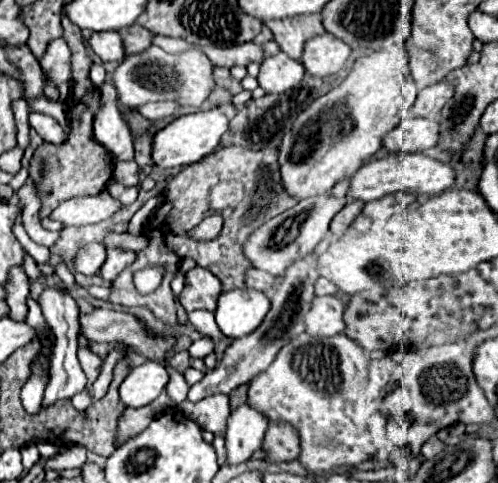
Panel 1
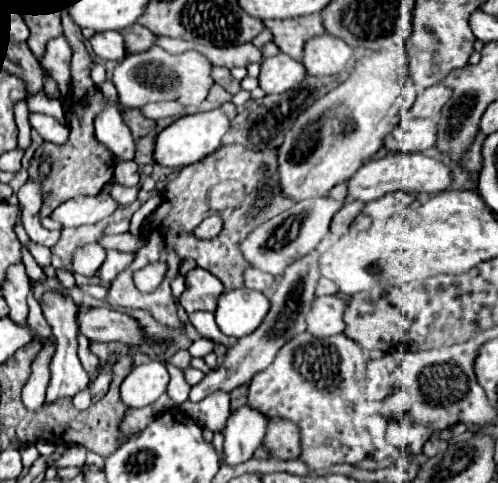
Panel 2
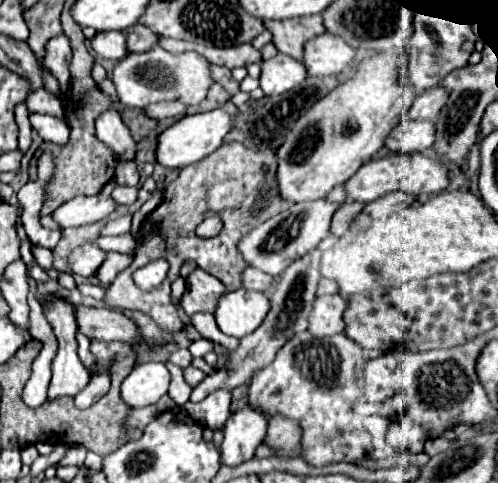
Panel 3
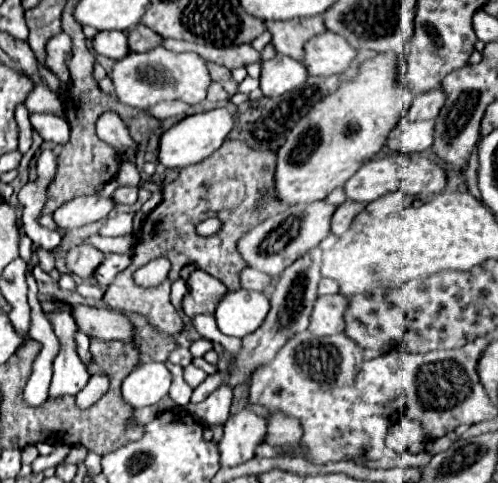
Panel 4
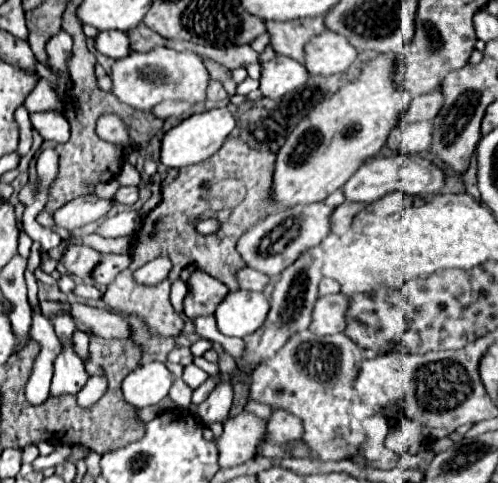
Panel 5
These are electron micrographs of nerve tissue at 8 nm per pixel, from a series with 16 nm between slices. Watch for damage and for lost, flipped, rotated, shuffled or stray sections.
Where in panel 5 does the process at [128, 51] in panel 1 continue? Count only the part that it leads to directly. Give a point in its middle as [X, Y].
[143, 39]

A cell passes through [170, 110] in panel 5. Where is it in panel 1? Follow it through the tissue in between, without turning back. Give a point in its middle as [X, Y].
[153, 111]

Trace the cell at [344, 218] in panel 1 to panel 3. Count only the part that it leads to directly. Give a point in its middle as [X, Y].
[343, 219]

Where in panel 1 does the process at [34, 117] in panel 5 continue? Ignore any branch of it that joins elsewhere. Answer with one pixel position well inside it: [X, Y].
[47, 127]

